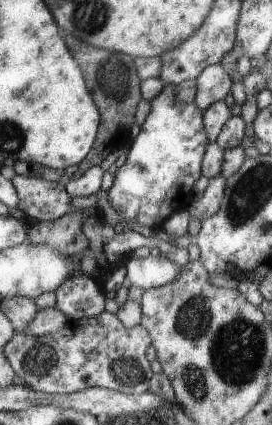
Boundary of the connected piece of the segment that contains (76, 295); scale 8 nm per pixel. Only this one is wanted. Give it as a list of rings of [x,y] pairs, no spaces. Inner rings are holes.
[[[76,272],[55,290],[55,307],[69,319],[95,317],[104,311],[106,291],[95,279]]]

